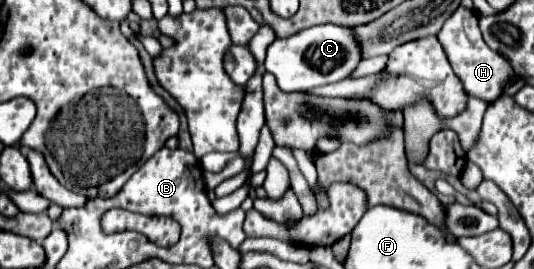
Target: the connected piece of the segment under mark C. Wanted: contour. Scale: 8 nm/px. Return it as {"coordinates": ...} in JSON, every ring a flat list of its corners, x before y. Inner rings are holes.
{"coordinates":[[332,23,314,25,296,35,276,39,266,55,266,71,276,77,278,87,286,93,308,91,320,85,346,79,356,69,358,63,360,63,358,43,354,41,354,35,350,33,350,29]]}

